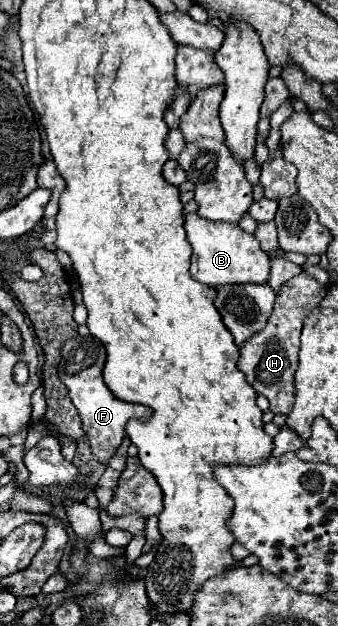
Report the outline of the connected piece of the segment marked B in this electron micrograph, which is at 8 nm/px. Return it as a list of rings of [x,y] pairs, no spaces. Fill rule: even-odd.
[[[197,212],[185,214],[185,230],[187,230],[187,240],[193,248],[191,276],[197,282],[203,282],[211,288],[219,288],[223,284],[243,284],[243,282],[267,284],[269,256],[261,250],[253,234],[247,234],[245,230],[229,222],[205,220]]]

